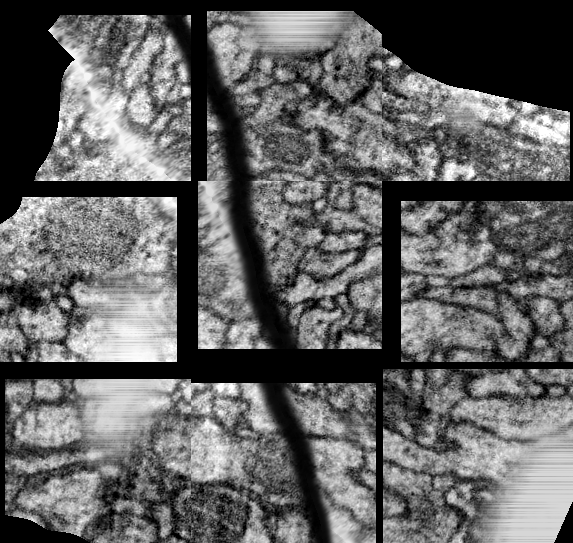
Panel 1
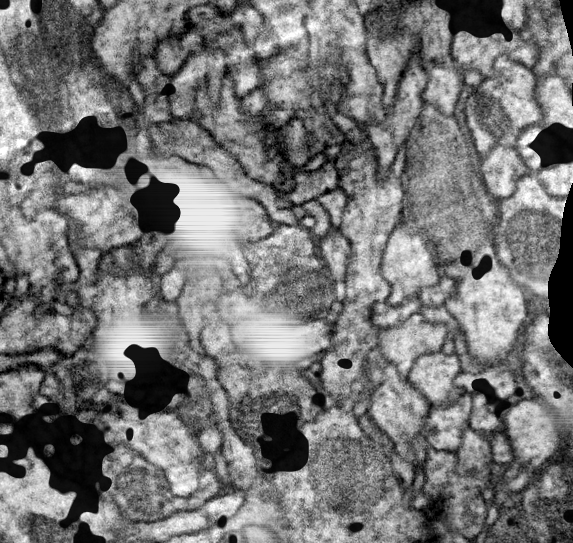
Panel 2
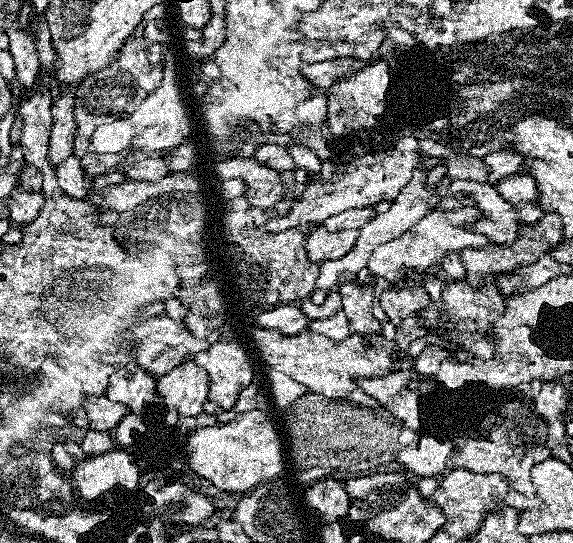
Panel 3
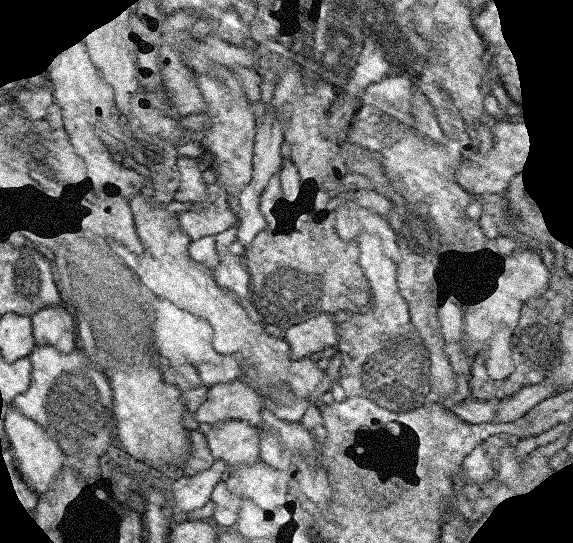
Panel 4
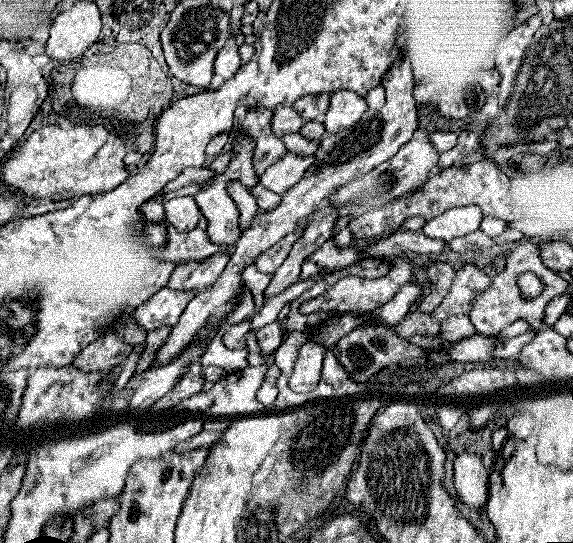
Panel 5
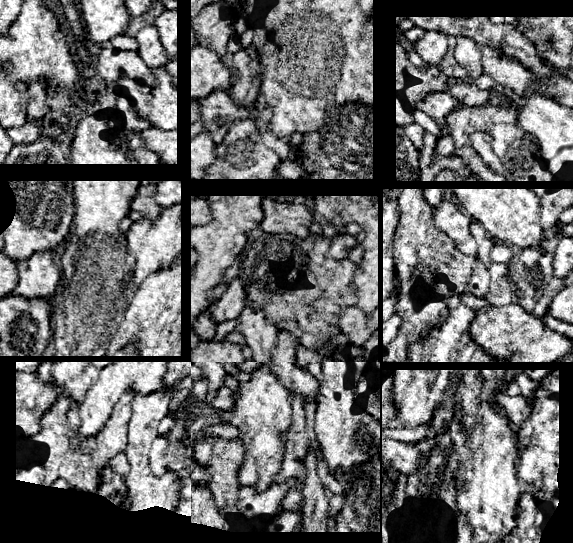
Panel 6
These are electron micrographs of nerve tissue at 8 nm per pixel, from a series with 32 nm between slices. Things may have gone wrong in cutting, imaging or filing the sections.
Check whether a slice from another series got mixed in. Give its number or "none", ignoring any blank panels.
5

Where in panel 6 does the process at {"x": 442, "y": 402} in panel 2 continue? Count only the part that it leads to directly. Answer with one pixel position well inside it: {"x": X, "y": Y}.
{"x": 171, "y": 108}

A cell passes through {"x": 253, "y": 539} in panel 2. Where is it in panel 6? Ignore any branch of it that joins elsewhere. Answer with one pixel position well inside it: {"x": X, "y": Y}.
{"x": 432, "y": 47}

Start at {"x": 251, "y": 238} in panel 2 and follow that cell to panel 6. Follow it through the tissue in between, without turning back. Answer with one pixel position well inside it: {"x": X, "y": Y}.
{"x": 283, "y": 359}

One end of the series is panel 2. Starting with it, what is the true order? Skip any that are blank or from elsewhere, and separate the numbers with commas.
2, 3, 4, 1, 6

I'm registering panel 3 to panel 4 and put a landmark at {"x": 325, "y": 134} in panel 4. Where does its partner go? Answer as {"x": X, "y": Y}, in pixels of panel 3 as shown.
{"x": 372, "y": 165}

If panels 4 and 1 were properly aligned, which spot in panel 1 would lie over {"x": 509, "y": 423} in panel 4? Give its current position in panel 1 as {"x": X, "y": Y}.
{"x": 123, "y": 71}

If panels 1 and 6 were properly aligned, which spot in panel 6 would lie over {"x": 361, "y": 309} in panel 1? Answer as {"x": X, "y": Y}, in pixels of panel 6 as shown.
{"x": 249, "y": 373}

